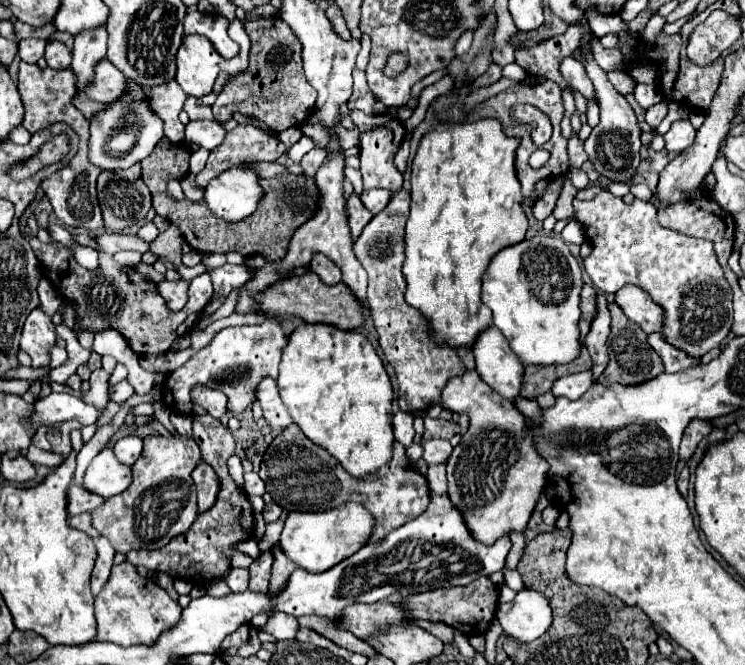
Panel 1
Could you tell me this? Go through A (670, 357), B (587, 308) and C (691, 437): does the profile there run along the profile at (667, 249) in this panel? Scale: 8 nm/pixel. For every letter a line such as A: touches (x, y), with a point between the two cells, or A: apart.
A: touches (676, 347)
B: touches (594, 286)
C: apart

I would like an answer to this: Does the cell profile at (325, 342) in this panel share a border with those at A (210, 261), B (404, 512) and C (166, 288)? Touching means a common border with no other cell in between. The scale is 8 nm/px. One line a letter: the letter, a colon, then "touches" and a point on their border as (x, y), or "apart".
A: apart
B: touches (338, 459)
C: apart

